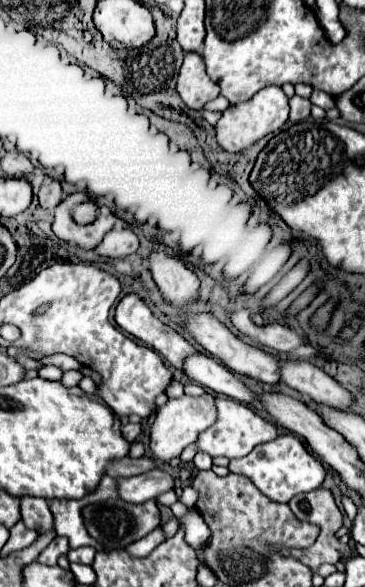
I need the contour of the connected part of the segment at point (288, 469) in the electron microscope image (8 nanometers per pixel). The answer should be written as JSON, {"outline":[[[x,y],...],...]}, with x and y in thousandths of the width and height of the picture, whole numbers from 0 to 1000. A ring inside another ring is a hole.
{"outline":[[[803,739],[759,743],[753,750],[693,763],[693,770],[682,770],[677,777],[638,780],[627,790],[627,801],[644,807],[677,811],[732,848],[753,855],[792,855],[803,845],[825,838],[874,831],[890,818],[885,790],[858,773],[847,773],[825,756],[825,750]]]}

